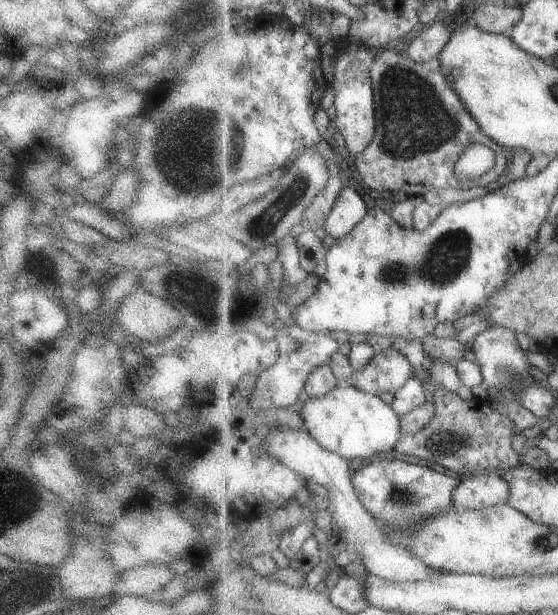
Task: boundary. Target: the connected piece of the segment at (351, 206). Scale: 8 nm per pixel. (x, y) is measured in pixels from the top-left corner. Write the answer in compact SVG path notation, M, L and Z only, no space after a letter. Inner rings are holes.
M348 183L334 210L328 216L324 230L336 242L340 242L352 234L352 230L364 220L368 211L364 198Z

